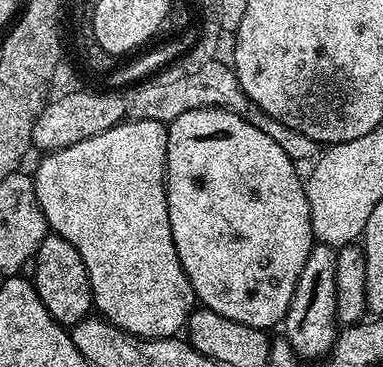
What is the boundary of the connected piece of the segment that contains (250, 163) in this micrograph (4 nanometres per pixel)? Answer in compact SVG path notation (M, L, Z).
M201 107L200 109L192 109L188 113L180 113L180 117L176 117L168 125L166 132L166 200L168 201L168 221L172 225L172 241L176 245L176 253L180 257L180 265L184 265L184 273L188 277L188 281L194 290L195 300L201 306L206 307L210 311L220 313L220 317L228 317L232 321L240 321L240 325L252 325L253 327L261 327L263 329L271 329L285 320L288 313L288 305L292 301L292 293L296 289L296 281L300 281L300 273L304 269L304 261L308 261L308 253L315 245L314 234L312 233L312 221L310 220L310 210L308 209L308 197L306 196L306 188L304 186L303 176L298 176L295 160L288 157L288 153L284 153L284 149L280 149L280 145L276 145L276 141L272 141L272 137L268 137L268 133L260 133L260 129L256 129L256 125L249 118L241 119L238 111L226 111L223 107Z

